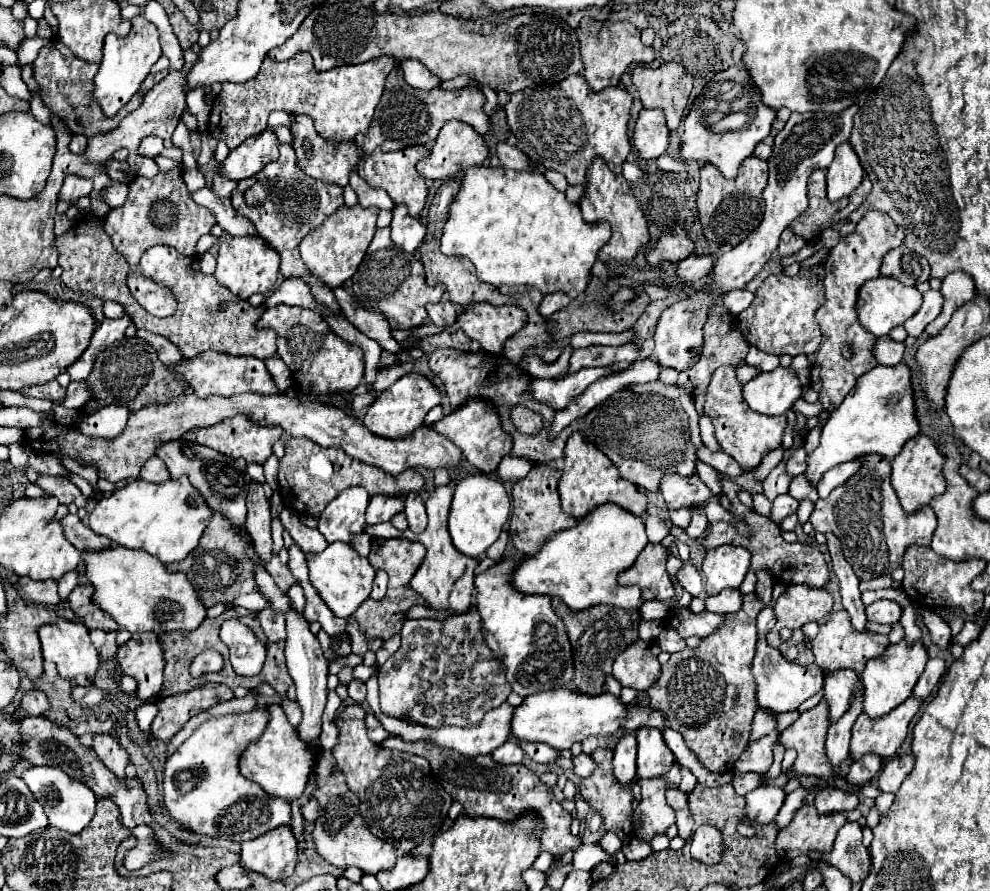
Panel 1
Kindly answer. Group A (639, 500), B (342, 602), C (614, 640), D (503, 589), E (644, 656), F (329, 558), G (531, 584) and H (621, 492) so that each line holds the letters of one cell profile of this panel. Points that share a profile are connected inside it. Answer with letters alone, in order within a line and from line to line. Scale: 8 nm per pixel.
A H
B F
C
D
E
G

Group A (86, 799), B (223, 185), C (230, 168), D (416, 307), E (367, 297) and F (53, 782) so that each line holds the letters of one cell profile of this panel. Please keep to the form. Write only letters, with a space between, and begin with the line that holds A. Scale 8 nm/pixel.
A F
B
C
D E

